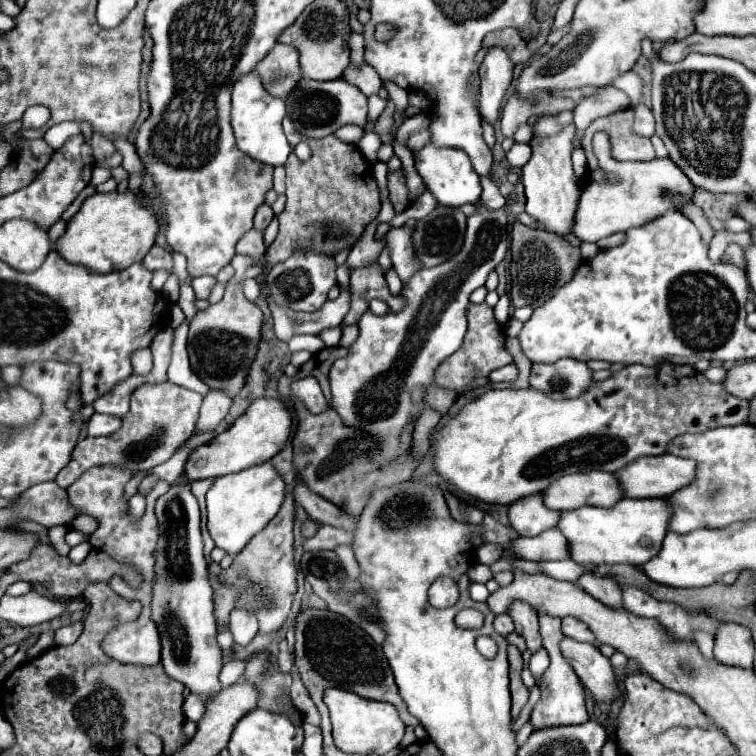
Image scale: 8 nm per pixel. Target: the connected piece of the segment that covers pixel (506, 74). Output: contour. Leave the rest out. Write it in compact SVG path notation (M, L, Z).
M493 46L487 50L485 60L479 68L481 76L481 114L487 122L495 122L499 118L499 108L503 106L503 96L507 92L507 84L513 80L515 64L509 58L509 52L501 46Z

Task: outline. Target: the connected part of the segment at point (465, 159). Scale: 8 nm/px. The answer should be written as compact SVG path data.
M427 142L419 152L415 152L415 168L423 178L425 188L435 196L443 206L463 206L475 204L481 196L481 184L477 172L471 168L469 156L459 148L441 148L433 142Z

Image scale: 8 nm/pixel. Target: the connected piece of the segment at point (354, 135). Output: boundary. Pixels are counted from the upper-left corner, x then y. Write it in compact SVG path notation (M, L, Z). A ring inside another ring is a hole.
M345 126L345 128L339 128L339 132L335 132L335 136L339 136L343 142L357 144L363 136L363 128L361 126Z

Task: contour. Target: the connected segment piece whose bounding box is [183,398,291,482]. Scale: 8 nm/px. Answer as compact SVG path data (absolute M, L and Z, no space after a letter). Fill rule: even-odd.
M261 398L255 404L251 404L251 408L247 408L247 412L239 416L239 420L235 420L235 424L231 424L225 432L217 434L211 442L201 444L191 452L183 470L183 478L187 482L195 482L241 472L245 468L251 468L253 464L263 464L265 460L271 460L277 452L283 450L289 434L291 416L283 402Z

